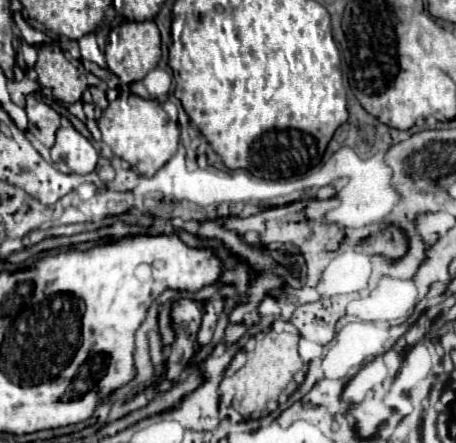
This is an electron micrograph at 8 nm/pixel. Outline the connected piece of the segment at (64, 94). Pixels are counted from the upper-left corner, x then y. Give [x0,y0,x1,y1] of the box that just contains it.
[35,46,85,102]

